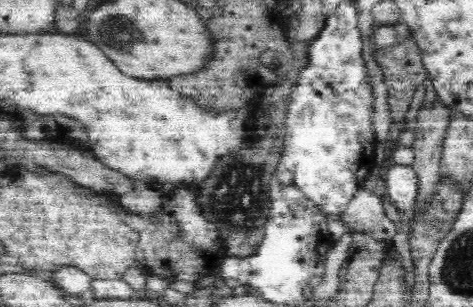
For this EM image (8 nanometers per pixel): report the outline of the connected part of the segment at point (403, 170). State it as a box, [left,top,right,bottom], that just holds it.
[381,163,418,212]

